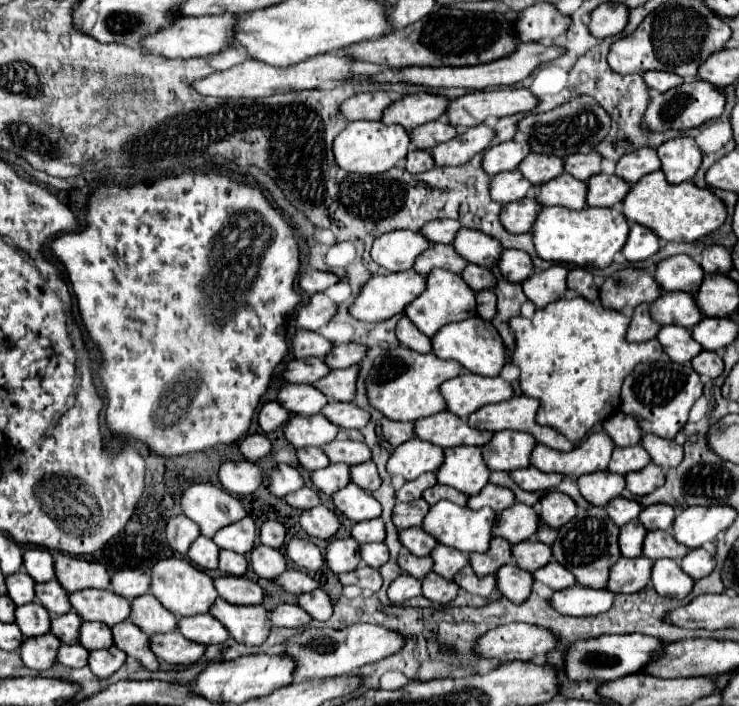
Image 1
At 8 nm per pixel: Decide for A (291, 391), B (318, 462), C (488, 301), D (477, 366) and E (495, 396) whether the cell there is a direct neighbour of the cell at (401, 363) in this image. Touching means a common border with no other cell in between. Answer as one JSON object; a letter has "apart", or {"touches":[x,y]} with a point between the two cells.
{"A":"apart","B":"apart","C":"apart","D":{"touches":[448,359]},"E":{"touches":[444,382]}}

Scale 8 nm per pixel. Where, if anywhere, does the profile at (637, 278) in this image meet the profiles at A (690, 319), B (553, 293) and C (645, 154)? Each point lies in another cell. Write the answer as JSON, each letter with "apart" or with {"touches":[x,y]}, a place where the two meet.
{"A":{"touches":[657,298]},"B":"apart","C":"apart"}

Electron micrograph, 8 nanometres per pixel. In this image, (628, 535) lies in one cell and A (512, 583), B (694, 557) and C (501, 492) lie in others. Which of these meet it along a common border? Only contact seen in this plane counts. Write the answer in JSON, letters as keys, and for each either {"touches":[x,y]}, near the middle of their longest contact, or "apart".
{"A":"apart","B":"apart","C":"apart"}

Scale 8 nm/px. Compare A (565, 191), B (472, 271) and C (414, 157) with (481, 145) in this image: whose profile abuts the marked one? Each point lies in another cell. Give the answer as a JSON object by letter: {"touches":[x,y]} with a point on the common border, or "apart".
{"A":"apart","B":"apart","C":{"touches":[433,158]}}

